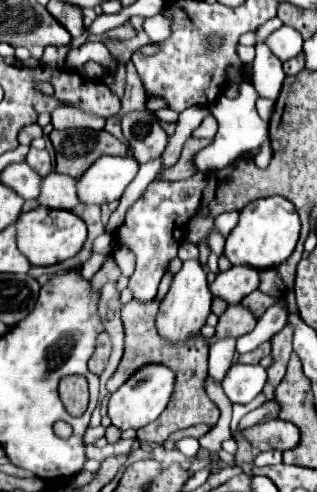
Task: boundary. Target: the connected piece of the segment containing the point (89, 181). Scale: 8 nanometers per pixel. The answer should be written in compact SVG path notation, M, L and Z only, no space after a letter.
M102 156L76 180L78 200L96 206L120 200L136 172L138 162L132 156Z

